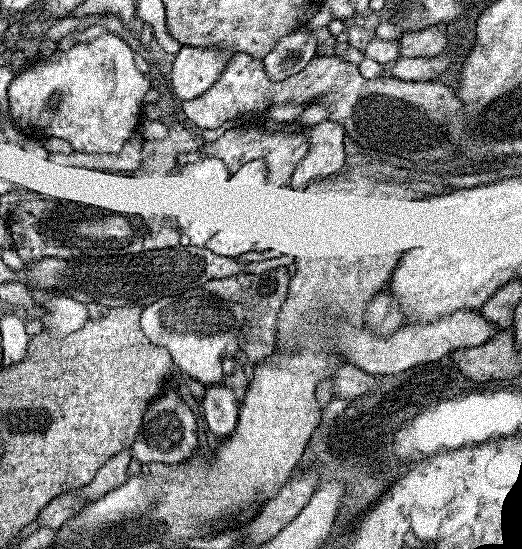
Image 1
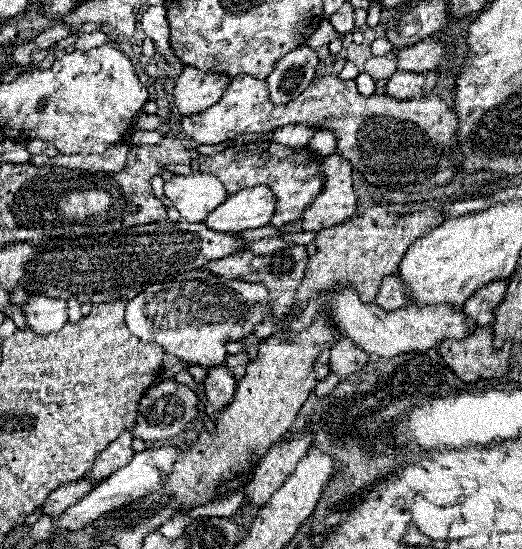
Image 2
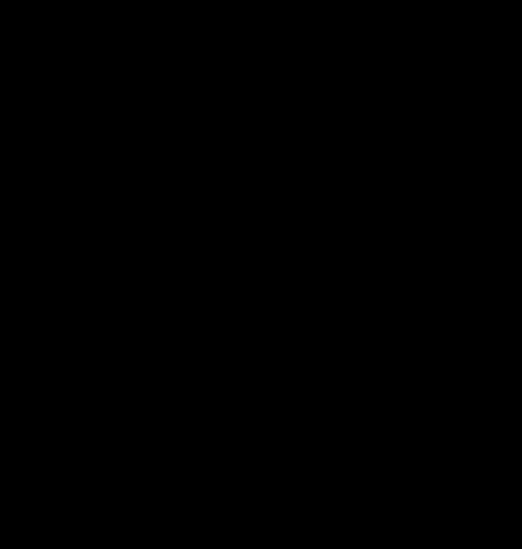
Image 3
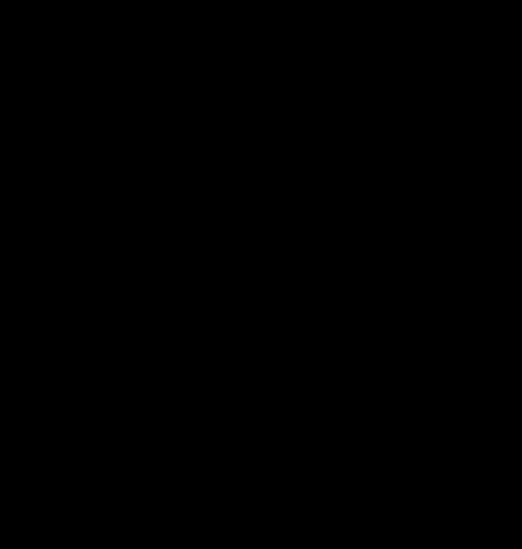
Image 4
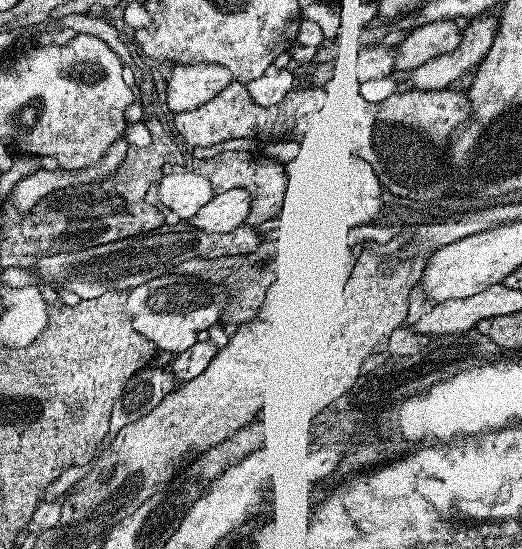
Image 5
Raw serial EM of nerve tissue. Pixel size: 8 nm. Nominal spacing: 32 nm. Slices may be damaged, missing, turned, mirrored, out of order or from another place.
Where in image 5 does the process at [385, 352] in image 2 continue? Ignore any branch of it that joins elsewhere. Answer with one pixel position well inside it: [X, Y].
[454, 317]

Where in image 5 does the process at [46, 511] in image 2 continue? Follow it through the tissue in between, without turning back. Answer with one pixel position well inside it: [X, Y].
[46, 516]

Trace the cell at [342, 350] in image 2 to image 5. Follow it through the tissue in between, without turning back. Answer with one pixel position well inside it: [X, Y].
[403, 341]

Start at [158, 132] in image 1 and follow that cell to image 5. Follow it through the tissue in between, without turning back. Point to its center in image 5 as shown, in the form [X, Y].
[136, 135]

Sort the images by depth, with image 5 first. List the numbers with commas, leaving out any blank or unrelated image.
5, 1, 2

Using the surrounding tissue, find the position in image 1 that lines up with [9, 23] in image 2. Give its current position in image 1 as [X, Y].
[17, 17]

